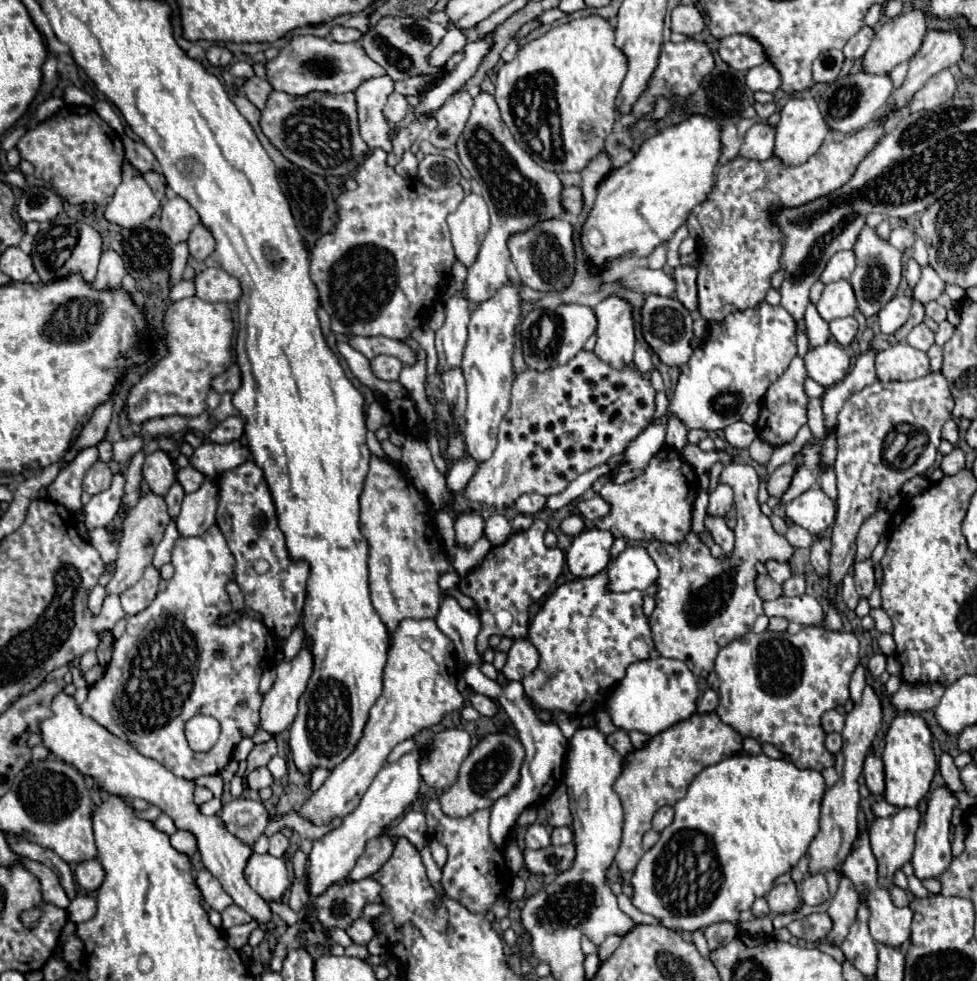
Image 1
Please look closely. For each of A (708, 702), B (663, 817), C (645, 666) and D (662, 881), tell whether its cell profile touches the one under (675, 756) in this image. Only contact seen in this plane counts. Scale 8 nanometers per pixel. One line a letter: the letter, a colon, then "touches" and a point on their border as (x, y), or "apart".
A: touches (705, 712)
B: touches (656, 812)
C: touches (674, 724)
D: touches (700, 772)

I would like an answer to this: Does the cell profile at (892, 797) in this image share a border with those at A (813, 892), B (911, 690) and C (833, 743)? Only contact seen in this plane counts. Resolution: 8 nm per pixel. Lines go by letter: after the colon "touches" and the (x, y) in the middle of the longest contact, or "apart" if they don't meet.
A: apart
B: touches (911, 712)
C: apart

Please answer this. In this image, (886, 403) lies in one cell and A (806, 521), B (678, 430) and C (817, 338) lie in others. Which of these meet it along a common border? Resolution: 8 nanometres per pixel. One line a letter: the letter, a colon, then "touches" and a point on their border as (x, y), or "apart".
A: touches (835, 515)
B: apart
C: apart

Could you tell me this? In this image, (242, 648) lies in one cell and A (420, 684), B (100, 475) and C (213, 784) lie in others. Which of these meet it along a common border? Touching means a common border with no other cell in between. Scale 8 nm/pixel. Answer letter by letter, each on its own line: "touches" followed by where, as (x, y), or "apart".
A: apart
B: apart
C: touches (205, 774)

